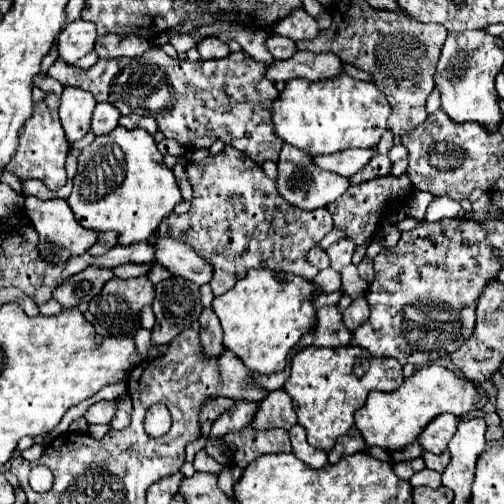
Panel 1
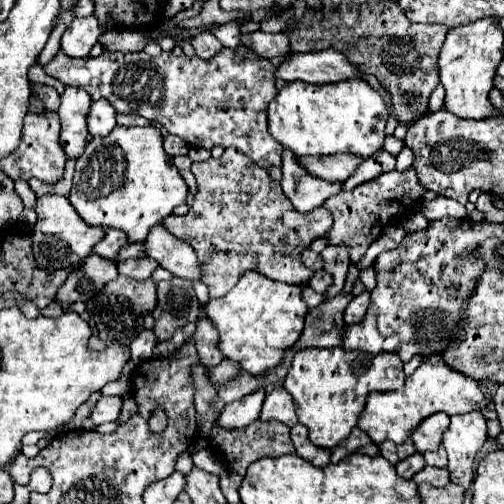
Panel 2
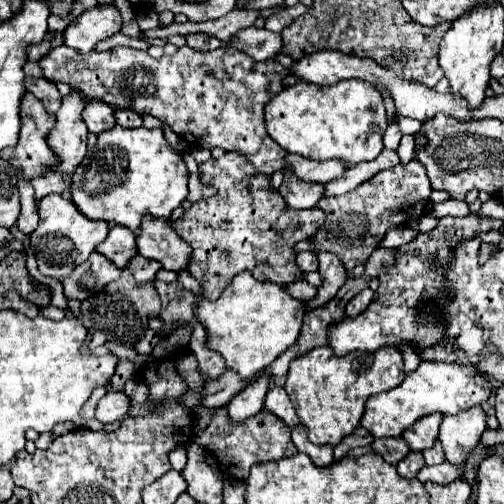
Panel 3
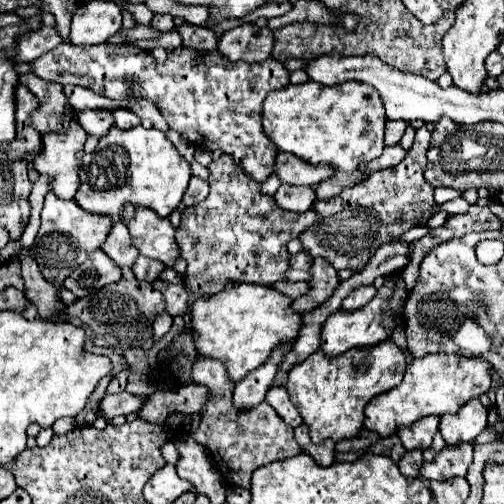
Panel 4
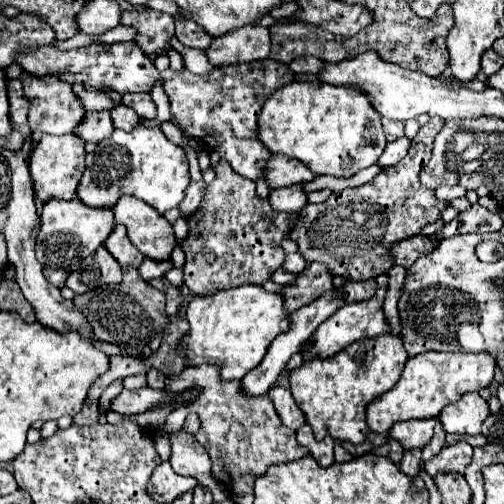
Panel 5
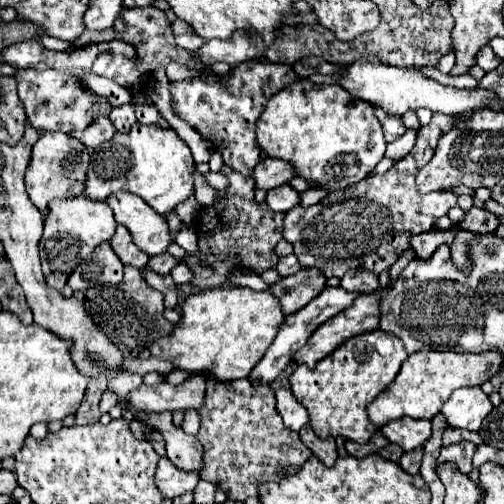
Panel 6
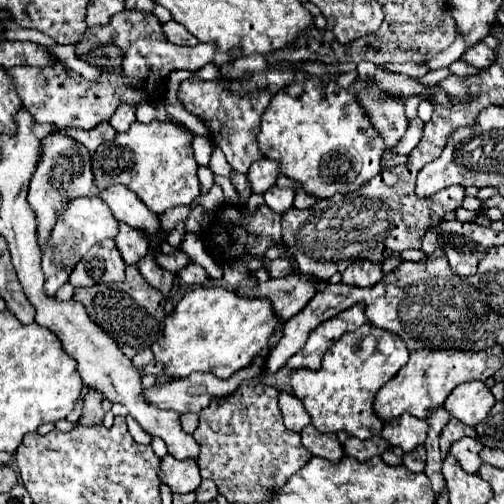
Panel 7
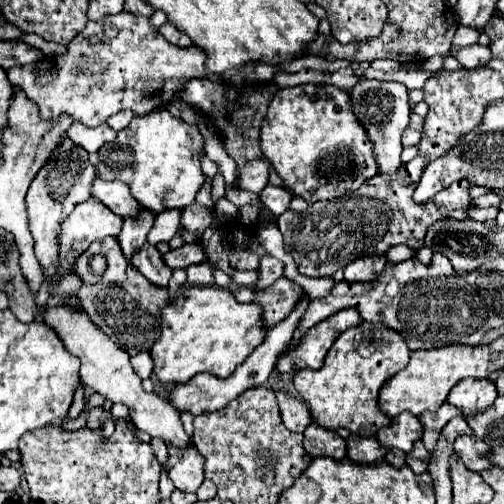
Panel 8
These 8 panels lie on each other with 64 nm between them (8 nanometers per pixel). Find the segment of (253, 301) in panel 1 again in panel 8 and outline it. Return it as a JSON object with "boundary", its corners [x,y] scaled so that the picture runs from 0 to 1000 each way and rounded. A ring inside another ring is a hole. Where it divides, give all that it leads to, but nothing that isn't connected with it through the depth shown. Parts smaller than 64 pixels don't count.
{"boundary":[[[433,567],[373,571],[321,619],[321,667],[302,687],[306,742],[321,762],[361,762],[393,738],[452,750],[524,679],[524,667],[516,603],[476,603],[456,575]]]}

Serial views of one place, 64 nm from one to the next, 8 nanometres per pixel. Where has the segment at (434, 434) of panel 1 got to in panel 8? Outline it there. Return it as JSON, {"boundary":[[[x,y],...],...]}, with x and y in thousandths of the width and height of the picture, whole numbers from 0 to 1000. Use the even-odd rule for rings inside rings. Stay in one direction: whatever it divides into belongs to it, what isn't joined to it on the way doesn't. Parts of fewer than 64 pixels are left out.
{"boundary":[[[798,817],[794,825],[778,829],[774,845],[762,845],[746,861],[746,869],[754,873],[754,881],[762,881],[770,889],[782,885],[802,897],[813,897],[821,877],[837,869],[837,853],[841,853],[841,845],[825,825],[817,825],[813,817]]]}

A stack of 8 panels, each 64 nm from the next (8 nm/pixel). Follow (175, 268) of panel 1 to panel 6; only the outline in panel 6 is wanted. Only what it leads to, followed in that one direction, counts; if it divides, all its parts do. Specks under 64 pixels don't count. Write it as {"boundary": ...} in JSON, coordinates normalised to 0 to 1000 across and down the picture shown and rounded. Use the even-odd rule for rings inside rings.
{"boundary":[[[230,381],[230,389],[222,389],[222,397],[214,397],[214,409],[226,417],[230,440],[246,444],[254,452],[254,460],[262,468],[262,480],[282,500],[290,500],[294,508],[325,504],[333,496],[333,488],[341,484],[329,433],[317,429],[317,425],[310,425],[294,405],[286,405],[286,397],[278,397],[278,389],[262,389],[258,381]]]}

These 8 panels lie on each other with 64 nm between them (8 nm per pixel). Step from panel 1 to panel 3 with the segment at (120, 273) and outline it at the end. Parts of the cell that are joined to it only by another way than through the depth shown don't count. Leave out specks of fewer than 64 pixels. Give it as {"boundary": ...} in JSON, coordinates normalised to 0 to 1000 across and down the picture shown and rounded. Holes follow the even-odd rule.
{"boundary":[[[270,504],[254,524],[250,524],[250,536],[262,540],[266,556],[270,560],[302,560],[310,540],[317,536],[317,524],[310,524],[310,516],[294,516],[278,504]]]}

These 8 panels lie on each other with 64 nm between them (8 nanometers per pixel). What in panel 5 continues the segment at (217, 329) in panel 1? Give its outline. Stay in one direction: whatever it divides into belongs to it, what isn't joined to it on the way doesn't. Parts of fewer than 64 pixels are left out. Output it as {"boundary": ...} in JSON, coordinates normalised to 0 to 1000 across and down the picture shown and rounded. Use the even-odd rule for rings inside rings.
{"boundary":[[[373,726],[357,746],[331,746],[329,770],[345,780],[373,770],[401,774],[397,790],[385,802],[341,815],[323,851],[333,861],[359,853],[377,813],[385,813],[397,825],[397,853],[389,857],[389,873],[413,893],[425,944],[460,980],[500,980],[508,944],[520,944],[532,925],[595,913],[611,901],[611,889],[587,877],[583,853],[563,845],[556,825],[548,825],[544,802],[540,794],[532,794],[532,786],[484,786],[472,758],[448,758],[437,750],[437,726]]]}

